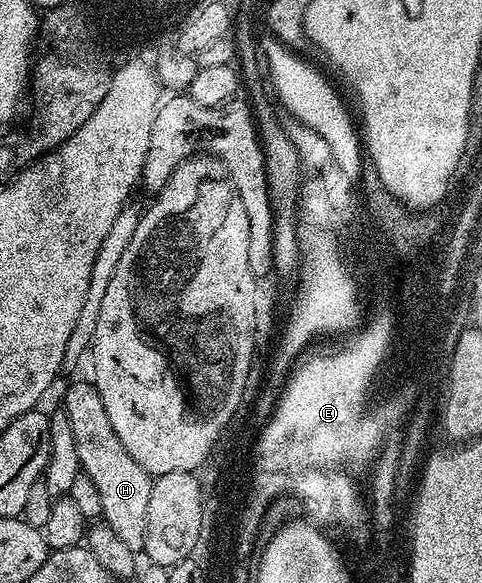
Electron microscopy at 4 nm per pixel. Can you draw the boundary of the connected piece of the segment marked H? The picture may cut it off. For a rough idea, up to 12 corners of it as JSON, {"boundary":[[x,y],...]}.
{"boundary":[[93,380],[61,408],[101,520],[144,550],[151,474],[116,439]]}

